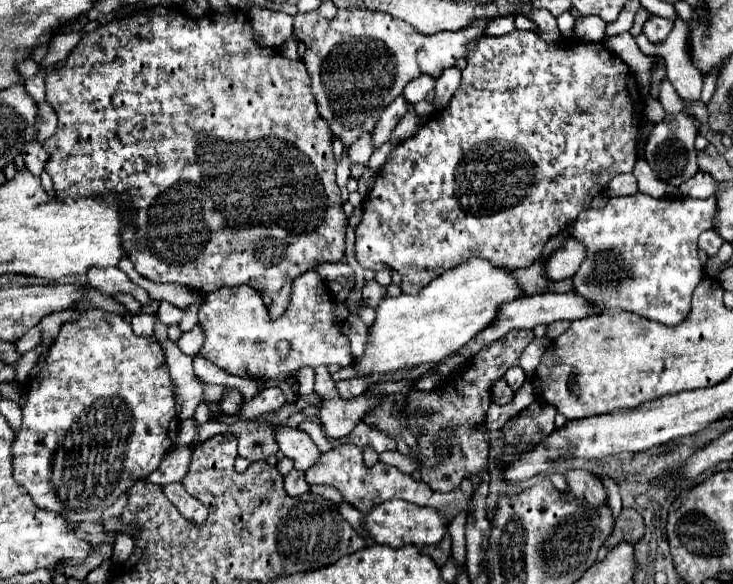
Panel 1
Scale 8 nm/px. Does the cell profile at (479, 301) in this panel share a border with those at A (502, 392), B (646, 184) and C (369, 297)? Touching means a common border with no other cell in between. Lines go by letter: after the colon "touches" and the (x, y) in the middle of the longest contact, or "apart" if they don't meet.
A: apart
B: apart
C: touches (380, 300)

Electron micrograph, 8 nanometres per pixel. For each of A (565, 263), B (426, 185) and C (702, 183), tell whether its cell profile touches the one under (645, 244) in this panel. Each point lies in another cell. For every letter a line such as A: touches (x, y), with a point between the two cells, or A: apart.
A: touches (586, 254)
B: touches (576, 217)
C: touches (697, 197)

